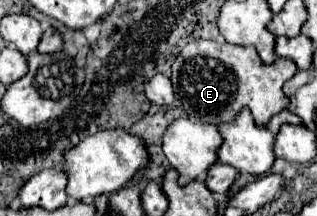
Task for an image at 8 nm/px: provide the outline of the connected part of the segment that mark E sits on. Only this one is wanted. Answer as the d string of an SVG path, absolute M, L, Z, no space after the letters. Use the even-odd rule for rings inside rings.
M191 40L181 52L179 56L173 60L171 66L171 82L175 88L175 96L181 102L181 106L185 108L185 112L191 118L199 118L203 122L211 122L211 124L219 124L219 122L229 122L243 106L247 106L255 118L257 126L265 126L265 122L269 122L269 118L281 110L287 108L287 98L283 96L283 82L287 82L289 78L293 78L297 66L295 62L291 62L289 58L275 58L273 64L263 64L261 58L257 56L255 48L251 46L235 46L235 44L219 44L213 40Z

